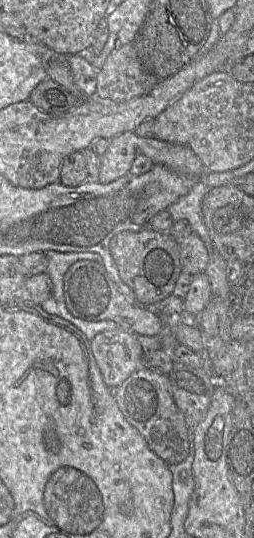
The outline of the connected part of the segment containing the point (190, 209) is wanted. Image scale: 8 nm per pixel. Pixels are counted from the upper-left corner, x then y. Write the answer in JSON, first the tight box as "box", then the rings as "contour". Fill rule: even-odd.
{"box":[166,180,212,258],"contour":[[[197,180],[186,195],[166,209],[174,221],[185,219],[190,223],[192,232],[196,233],[206,244],[209,258],[212,241],[203,221],[202,201],[210,189],[205,186],[202,180]]]}

